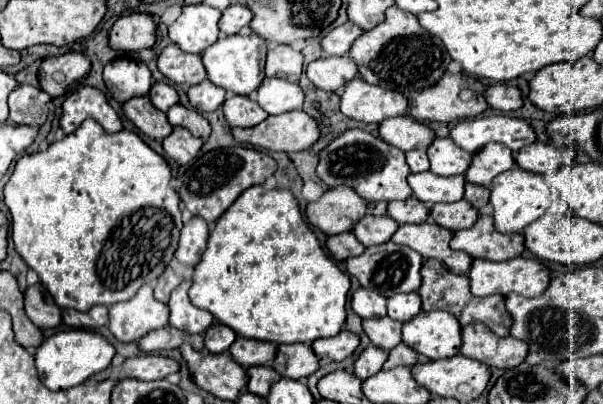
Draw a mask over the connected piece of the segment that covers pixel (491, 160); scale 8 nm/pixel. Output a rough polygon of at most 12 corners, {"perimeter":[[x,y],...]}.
{"perimeter":[[486,144],[474,154],[466,180],[490,186],[514,166],[504,144]]}

